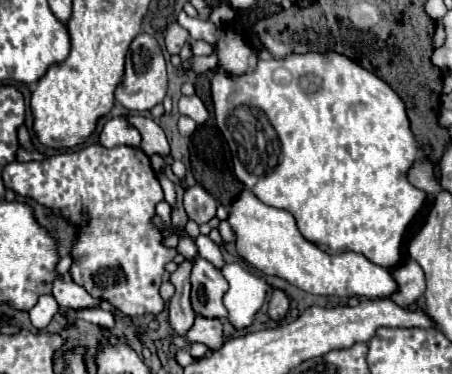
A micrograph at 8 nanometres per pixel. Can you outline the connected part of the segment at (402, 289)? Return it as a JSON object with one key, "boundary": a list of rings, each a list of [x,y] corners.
{"boundary":[[[406,261],[398,265],[394,271],[394,281],[398,283],[398,291],[390,297],[400,307],[412,305],[424,293],[424,271],[416,261]]]}

